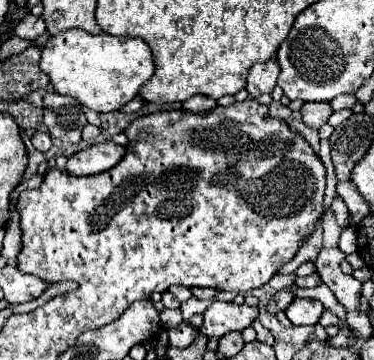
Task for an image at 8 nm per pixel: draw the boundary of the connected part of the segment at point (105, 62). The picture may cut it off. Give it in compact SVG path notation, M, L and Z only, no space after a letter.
M67 29L65 33L49 37L41 49L39 67L49 77L55 93L69 95L97 113L121 109L139 93L139 87L155 71L151 49L143 39L115 37L107 33L91 35L83 29Z

